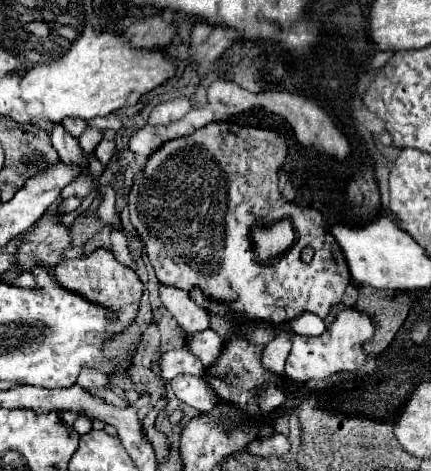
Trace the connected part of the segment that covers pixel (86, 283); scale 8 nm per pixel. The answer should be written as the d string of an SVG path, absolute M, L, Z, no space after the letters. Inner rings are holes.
M97 248L91 254L83 254L79 258L63 258L63 262L53 268L53 274L67 290L79 292L87 300L115 310L119 314L119 326L115 326L111 332L125 332L125 328L135 320L139 298L145 290L145 284L137 278L137 274L129 266L117 262L109 250Z

